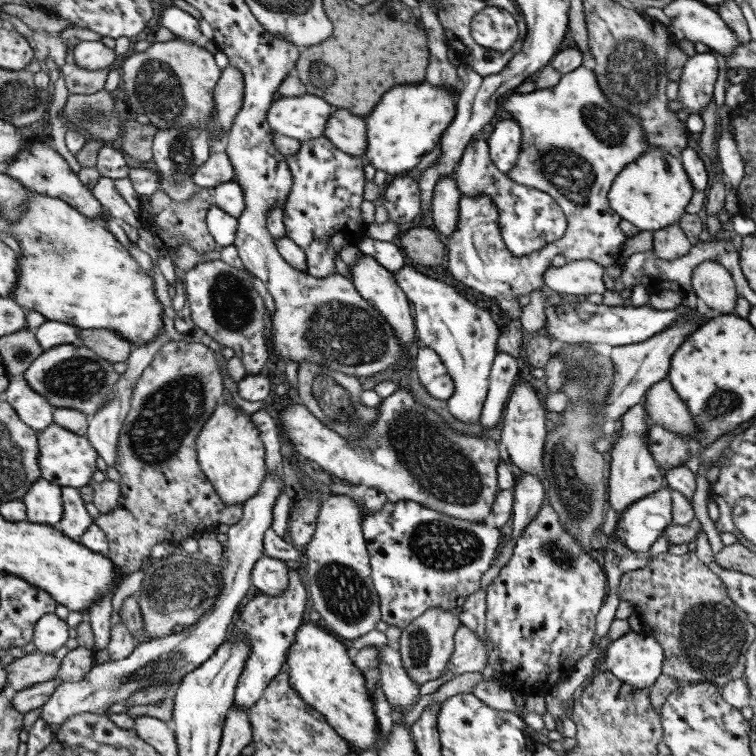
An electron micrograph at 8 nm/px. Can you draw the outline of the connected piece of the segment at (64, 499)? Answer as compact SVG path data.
M70 486L60 487L61 489L61 520L57 522L56 529L60 530L65 537L79 542L81 534L92 523L92 518L85 511L84 502L79 495L79 489Z

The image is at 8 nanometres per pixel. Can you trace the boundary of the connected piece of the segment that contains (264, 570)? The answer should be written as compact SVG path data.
M263 554L251 569L250 584L265 595L277 597L288 586L287 568L288 562Z

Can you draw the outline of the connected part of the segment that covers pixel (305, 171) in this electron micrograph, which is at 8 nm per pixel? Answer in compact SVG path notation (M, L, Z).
M323 136L300 142L297 152L284 160L291 174L289 195L281 208L284 236L304 253L305 273L325 278L335 273L333 264L341 248L358 246L366 238L366 223L359 213L366 183L363 162L338 150Z

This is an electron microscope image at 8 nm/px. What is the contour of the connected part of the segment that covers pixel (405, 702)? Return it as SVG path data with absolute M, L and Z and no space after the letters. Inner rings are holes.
M374 646L374 648L378 650L380 688L384 694L385 700L393 710L409 709L411 704L414 705L417 702L417 696L419 696L417 683L412 681L411 678L407 676L407 673L405 673L398 652L394 652L387 646L384 648Z

